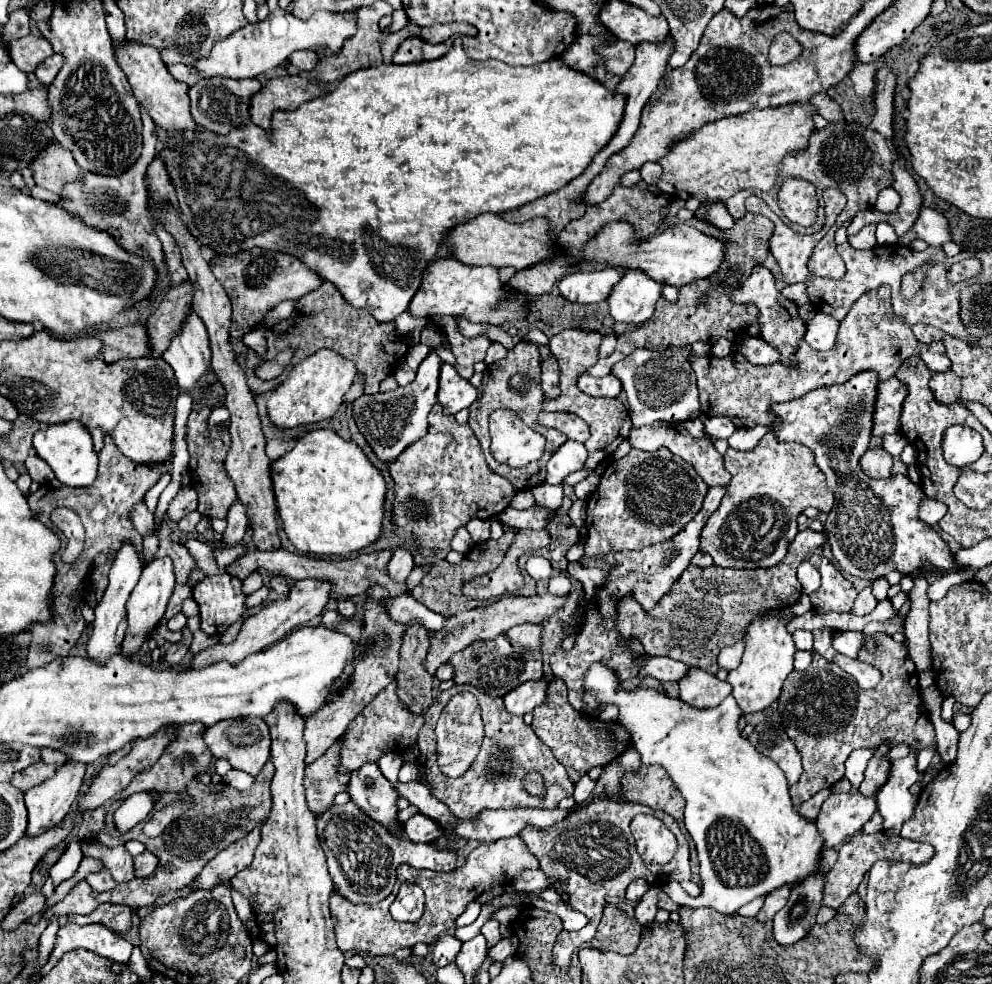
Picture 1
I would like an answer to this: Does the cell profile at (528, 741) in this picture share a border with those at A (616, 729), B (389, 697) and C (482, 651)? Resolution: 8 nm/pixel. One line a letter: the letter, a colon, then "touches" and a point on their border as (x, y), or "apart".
A: touches (552, 753)
B: touches (424, 721)
C: touches (464, 685)

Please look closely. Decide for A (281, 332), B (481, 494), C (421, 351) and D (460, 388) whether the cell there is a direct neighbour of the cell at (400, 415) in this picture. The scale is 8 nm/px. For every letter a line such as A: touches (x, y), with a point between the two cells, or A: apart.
A: touches (372, 393)
B: touches (417, 439)
C: touches (423, 359)
D: touches (438, 382)

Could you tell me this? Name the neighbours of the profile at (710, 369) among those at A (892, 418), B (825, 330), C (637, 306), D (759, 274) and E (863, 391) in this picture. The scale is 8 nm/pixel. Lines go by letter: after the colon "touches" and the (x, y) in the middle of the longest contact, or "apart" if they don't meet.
A: touches (888, 378)
B: touches (827, 349)
C: apart
D: touches (795, 356)
E: touches (851, 377)

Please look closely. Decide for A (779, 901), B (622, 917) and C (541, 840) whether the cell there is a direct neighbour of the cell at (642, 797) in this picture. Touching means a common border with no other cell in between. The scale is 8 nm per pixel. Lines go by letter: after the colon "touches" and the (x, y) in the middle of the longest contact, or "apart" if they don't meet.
A: apart
B: apart
C: touches (635, 802)

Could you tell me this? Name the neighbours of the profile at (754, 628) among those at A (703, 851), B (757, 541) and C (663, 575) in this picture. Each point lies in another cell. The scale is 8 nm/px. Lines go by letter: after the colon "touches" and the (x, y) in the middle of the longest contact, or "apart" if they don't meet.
A: touches (737, 703)
B: apart
C: apart

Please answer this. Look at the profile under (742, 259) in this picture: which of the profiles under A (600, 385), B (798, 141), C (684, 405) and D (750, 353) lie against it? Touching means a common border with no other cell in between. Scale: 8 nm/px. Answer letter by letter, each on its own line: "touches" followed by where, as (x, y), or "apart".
A: touches (597, 376)
B: touches (728, 228)
C: touches (641, 348)
D: touches (745, 339)

